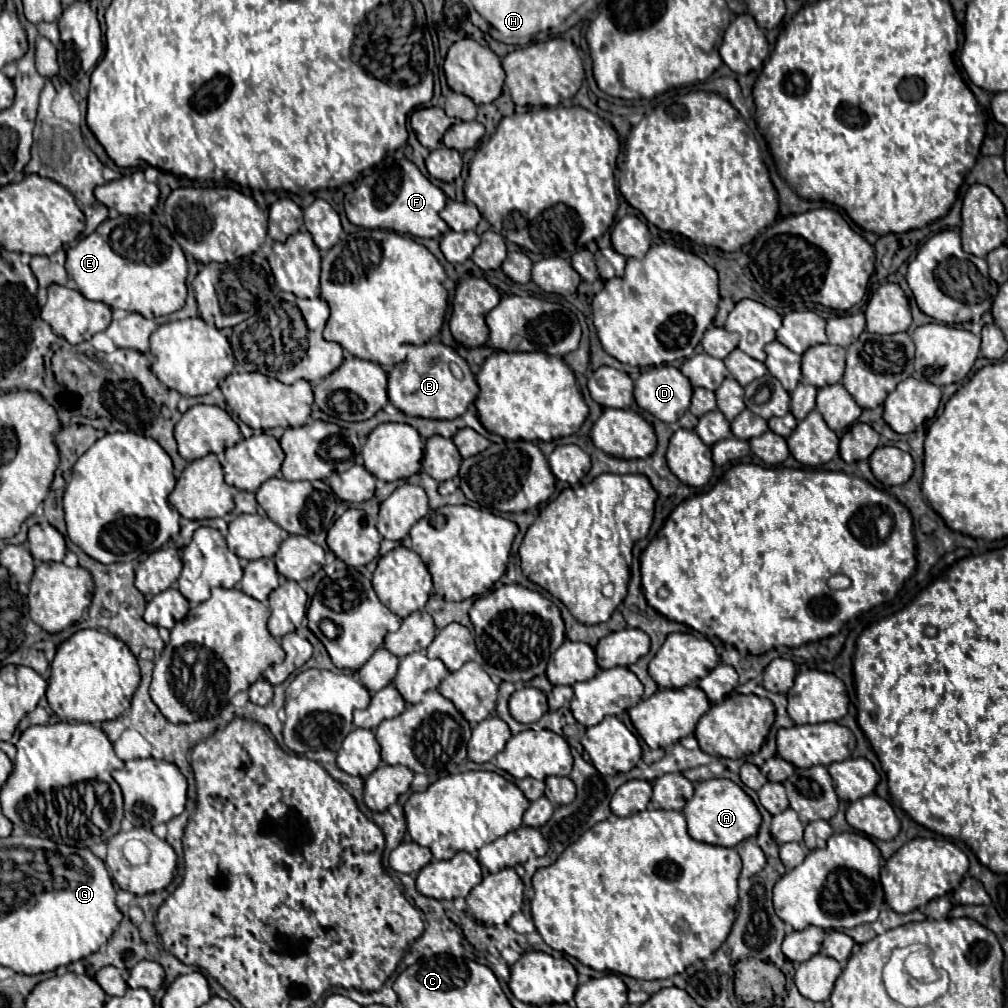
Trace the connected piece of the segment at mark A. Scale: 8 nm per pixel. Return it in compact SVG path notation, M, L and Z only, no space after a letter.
M712 778L698 782L694 786L694 796L686 802L682 814L686 816L688 822L688 834L694 840L728 848L734 848L742 840L756 836L762 824L762 816L754 800L738 784L726 778Z

